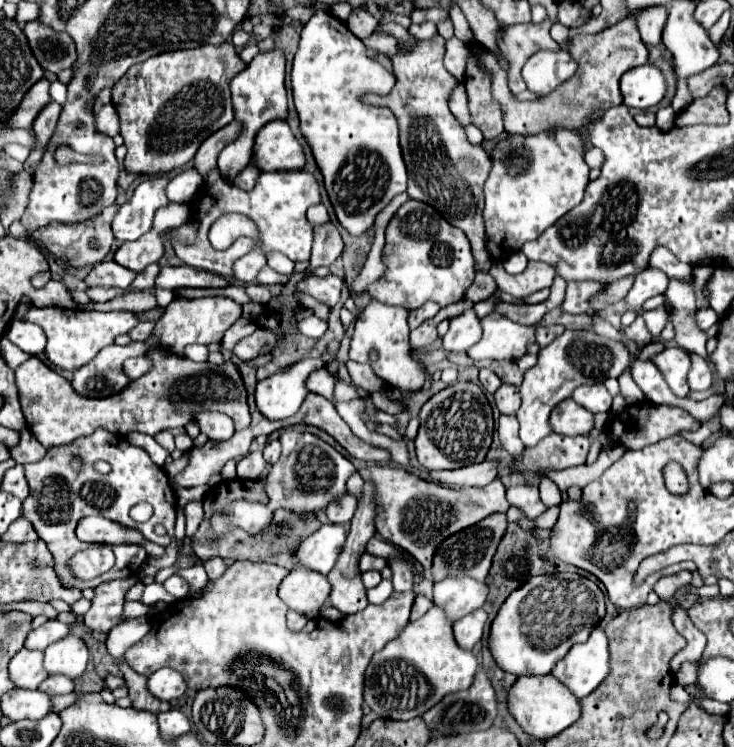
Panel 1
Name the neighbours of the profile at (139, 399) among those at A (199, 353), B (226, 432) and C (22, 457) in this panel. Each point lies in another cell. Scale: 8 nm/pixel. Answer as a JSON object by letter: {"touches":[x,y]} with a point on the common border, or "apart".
{"A":{"touches":[194,360]},"B":{"touches":[217,412]},"C":{"touches":[36,438]}}

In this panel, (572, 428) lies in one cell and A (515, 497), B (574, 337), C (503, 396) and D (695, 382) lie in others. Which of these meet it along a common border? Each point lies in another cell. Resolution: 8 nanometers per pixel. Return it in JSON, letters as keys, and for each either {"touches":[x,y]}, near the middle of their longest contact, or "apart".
{"A":"apart","B":{"touches":[552,410]},"C":"apart","D":"apart"}

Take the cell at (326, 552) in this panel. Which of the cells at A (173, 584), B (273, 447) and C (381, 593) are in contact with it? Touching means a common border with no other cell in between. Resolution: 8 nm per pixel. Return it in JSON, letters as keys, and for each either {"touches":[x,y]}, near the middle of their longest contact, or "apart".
{"A":"apart","B":"apart","C":"apart"}

